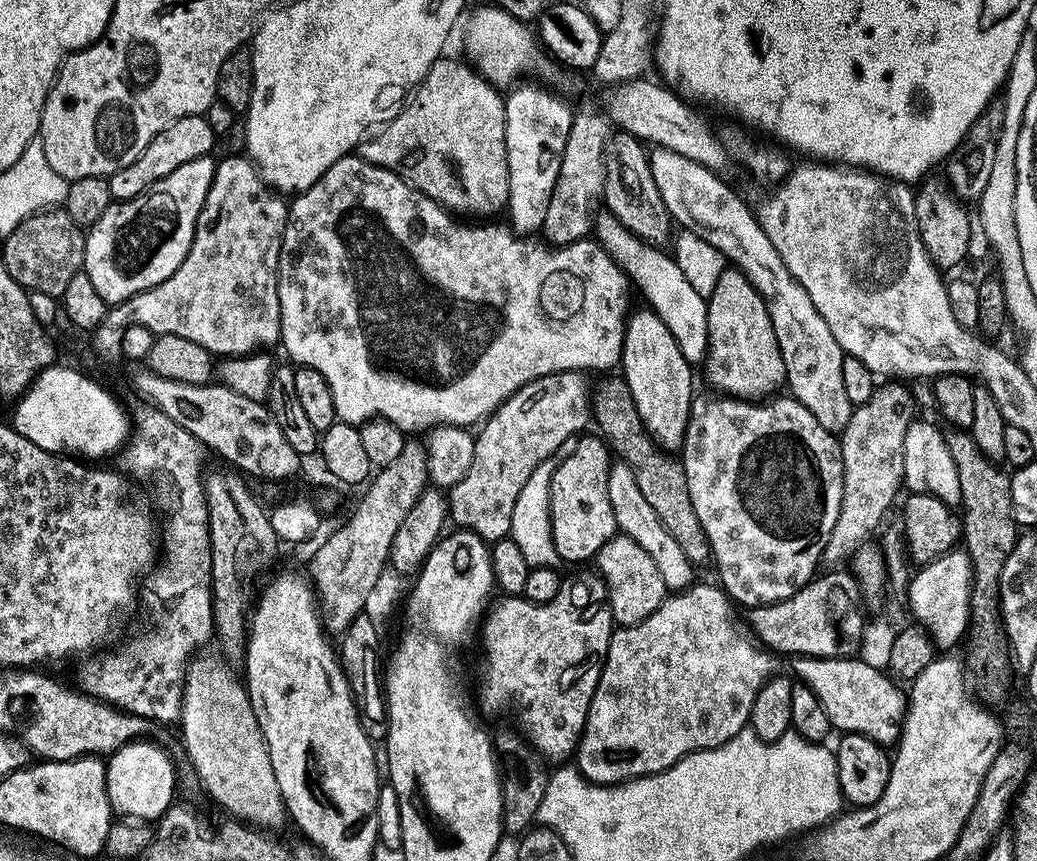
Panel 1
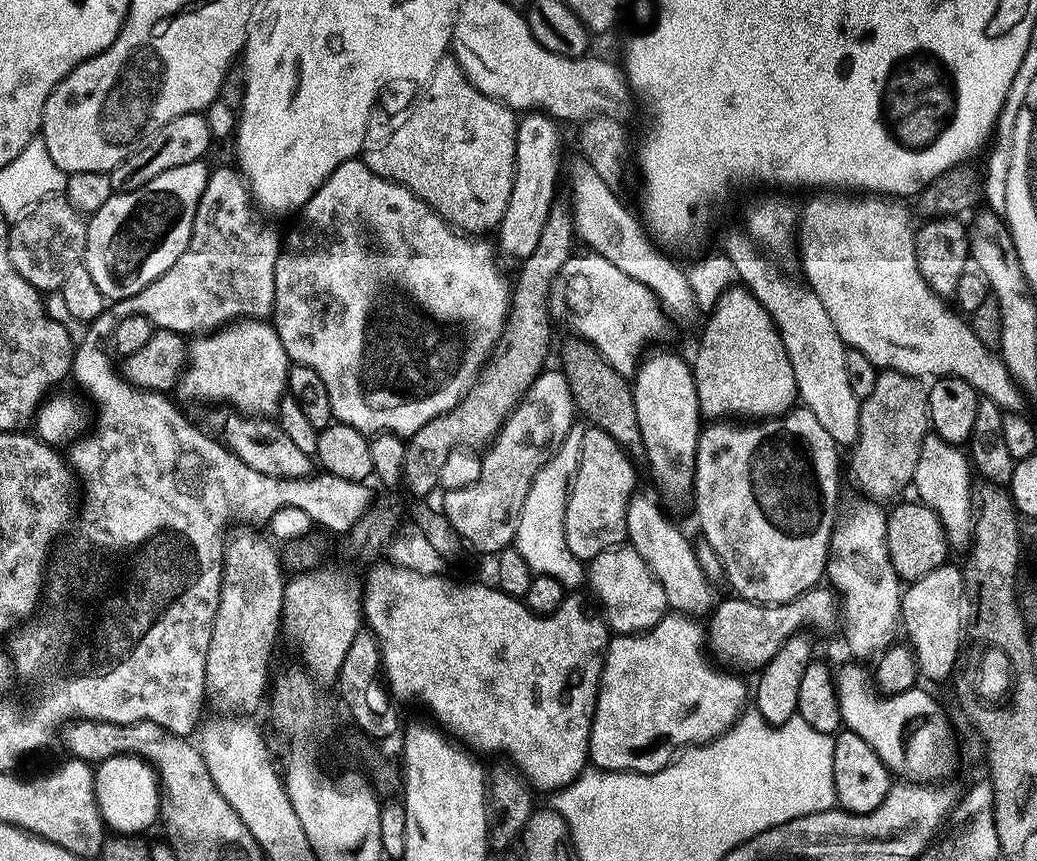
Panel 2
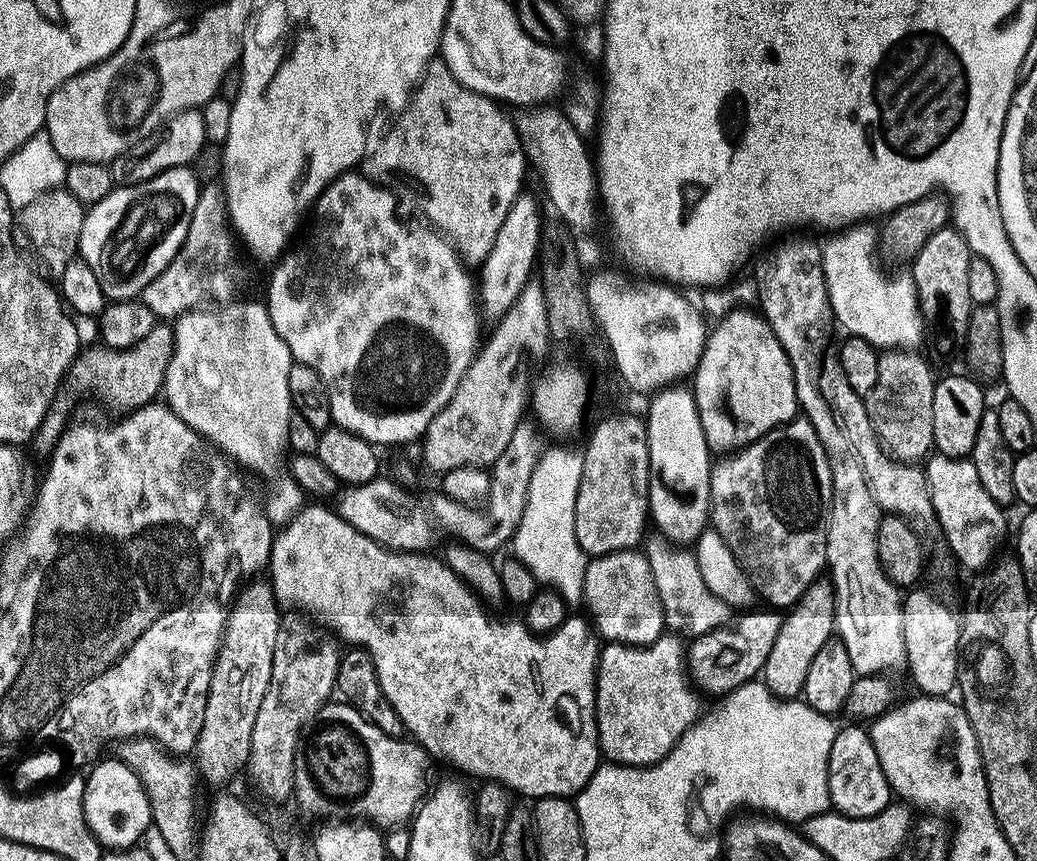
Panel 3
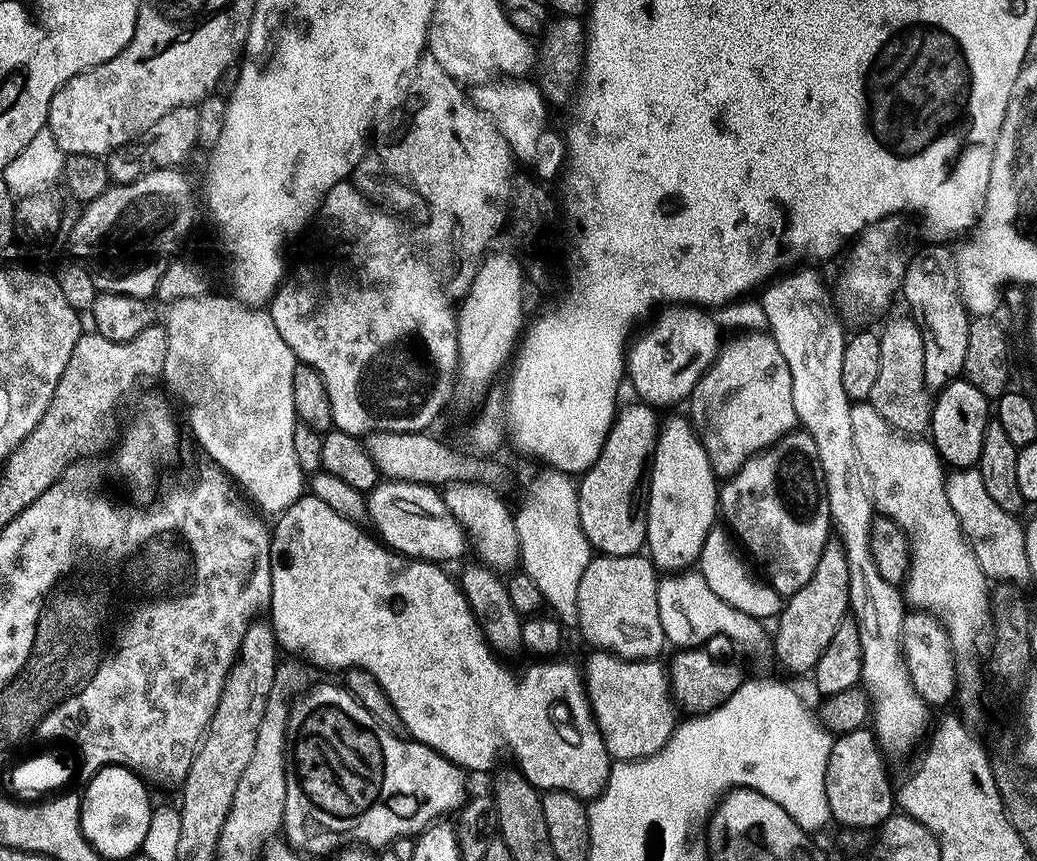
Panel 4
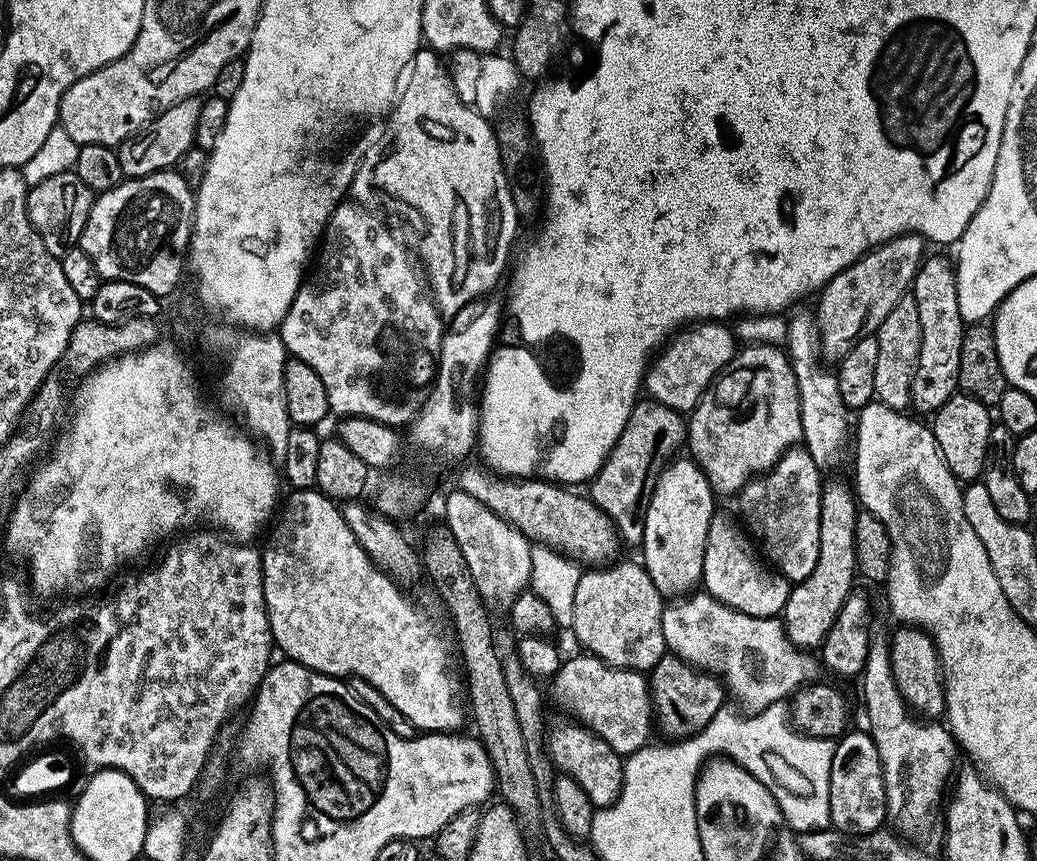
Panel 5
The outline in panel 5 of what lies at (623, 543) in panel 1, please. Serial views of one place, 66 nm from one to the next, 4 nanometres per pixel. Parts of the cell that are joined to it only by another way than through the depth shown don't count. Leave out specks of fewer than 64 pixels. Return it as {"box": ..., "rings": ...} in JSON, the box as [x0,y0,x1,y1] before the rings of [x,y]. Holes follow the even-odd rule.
{"box":[570,562,666,673],"rings":[[[613,562],[607,566],[597,567],[595,570],[588,570],[581,575],[578,582],[578,588],[574,595],[574,614],[573,624],[570,627],[571,634],[576,635],[576,640],[581,644],[585,653],[594,655],[599,660],[605,660],[610,666],[615,668],[628,668],[632,672],[647,673],[658,662],[658,658],[662,658],[666,654],[664,647],[664,639],[662,638],[662,614],[666,603],[665,597],[660,595],[660,591],[654,586],[654,582],[650,582],[650,574],[644,569],[643,563],[636,564],[620,564],[621,562]]]}

